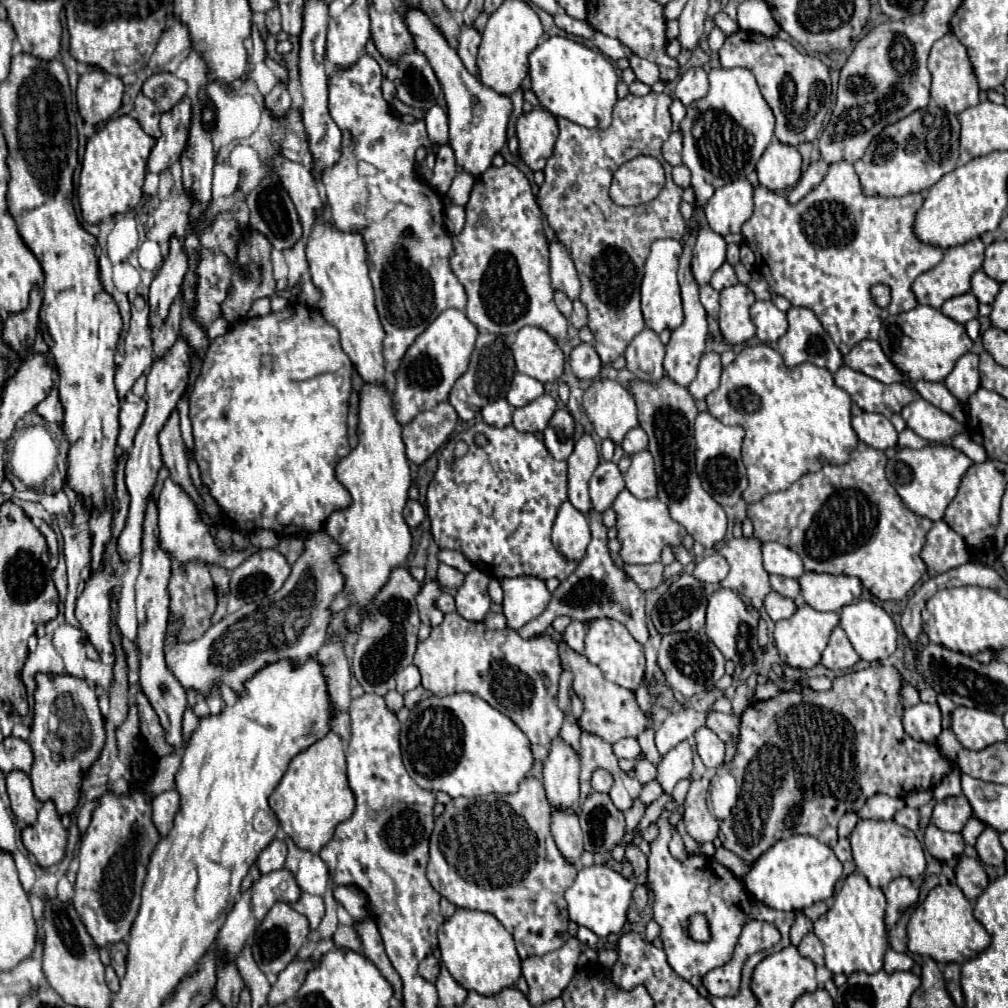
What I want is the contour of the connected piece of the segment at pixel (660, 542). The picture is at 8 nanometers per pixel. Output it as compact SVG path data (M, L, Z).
M623 489L615 503L613 509L617 513L617 539L621 543L621 559L625 563L637 563L637 565L649 565L657 563L661 559L663 547L681 547L683 537L687 535L685 527L673 521L667 513L667 505L661 503L659 499L637 499L633 497L627 489Z

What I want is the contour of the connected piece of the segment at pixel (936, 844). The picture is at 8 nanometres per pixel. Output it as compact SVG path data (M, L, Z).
M929 825L925 831L925 849L941 863L947 863L959 855L963 855L965 843L961 833L945 833L935 825Z

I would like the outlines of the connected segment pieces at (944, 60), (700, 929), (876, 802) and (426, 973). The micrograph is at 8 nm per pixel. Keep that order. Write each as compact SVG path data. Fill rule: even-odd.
M953 33L943 35L939 41L935 41L935 45L931 47L929 53L929 71L931 71L931 99L945 111L951 113L961 113L973 105L979 103L979 85L977 79L973 75L969 57L967 57L967 49L957 41L957 37Z
M697 913L689 919L689 925L687 925L687 935L697 941L697 943L707 943L711 941L711 931L709 931L709 923L707 923L707 917Z
M873 795L865 805L863 805L863 813L859 811L857 815L861 819L875 819L875 821L889 821L899 809L905 807L903 799L893 799L893 797L885 797L885 795Z
M433 955L425 957L425 959L419 963L419 975L421 975L423 979L435 983L435 981L437 981L437 975L439 975L439 961L437 961Z

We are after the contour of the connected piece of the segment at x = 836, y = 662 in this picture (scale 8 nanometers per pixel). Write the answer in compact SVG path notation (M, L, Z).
M837 625L823 651L821 663L831 671L845 671L845 669L851 669L857 661L859 661L859 657L855 653L853 645L849 643L845 631Z

